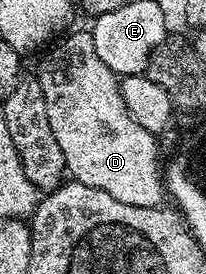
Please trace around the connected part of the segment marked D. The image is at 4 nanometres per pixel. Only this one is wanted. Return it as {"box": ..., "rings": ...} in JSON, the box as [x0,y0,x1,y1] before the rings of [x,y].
{"box":[36,30,164,206],"rings":[[[86,30],[69,35],[55,42],[41,56],[43,59],[39,61],[36,72],[38,84],[40,89],[44,89],[48,105],[48,125],[52,125],[52,134],[60,144],[60,153],[64,153],[69,178],[76,183],[92,185],[92,189],[104,189],[104,193],[116,197],[116,201],[124,201],[124,205],[163,206],[164,163],[161,158],[158,160],[159,140],[152,133],[148,133],[144,125],[136,122],[132,113],[128,113],[119,76],[112,69],[108,69],[108,65],[104,65],[100,57],[96,57],[93,34]]]}

